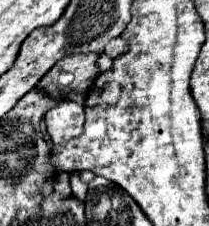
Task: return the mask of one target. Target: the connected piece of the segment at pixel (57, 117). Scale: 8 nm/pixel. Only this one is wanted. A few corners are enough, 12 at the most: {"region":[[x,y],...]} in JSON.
{"region":[[61,101],[45,115],[55,145],[83,133],[85,111]]}

